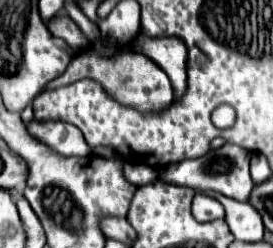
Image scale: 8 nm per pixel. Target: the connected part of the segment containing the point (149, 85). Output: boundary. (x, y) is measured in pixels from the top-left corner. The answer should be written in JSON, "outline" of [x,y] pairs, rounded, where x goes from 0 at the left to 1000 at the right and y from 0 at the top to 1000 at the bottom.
{"outline":[[[326,181],[319,198],[282,214],[260,238],[260,254],[245,262],[238,294],[216,302],[209,319],[194,319],[172,351],[260,343],[311,310],[370,327],[399,359],[399,375],[414,375],[429,391],[429,407],[458,407],[465,423],[487,423],[502,440],[531,440],[531,448],[604,440],[634,407],[634,351],[626,351],[612,294],[575,254],[560,254],[546,230],[491,206],[432,214],[403,234],[370,230],[341,181]]]}

